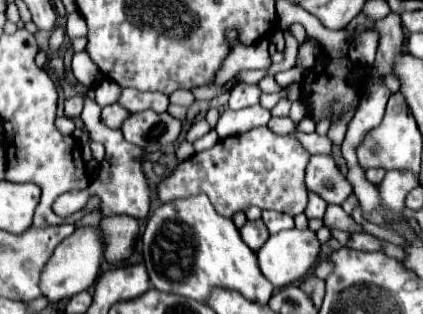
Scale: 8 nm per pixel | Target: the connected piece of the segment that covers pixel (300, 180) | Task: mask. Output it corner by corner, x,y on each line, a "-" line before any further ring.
256,127
248,133
222,139
212,149
178,163
158,183
156,191
162,203
206,193
222,217
232,217
236,211
246,211
252,205
298,215
304,213
308,203
308,189
304,185
308,159
308,151
292,135
280,137
268,127

